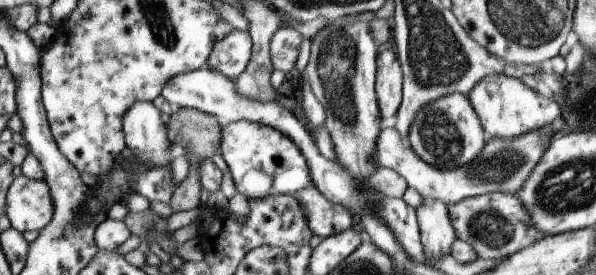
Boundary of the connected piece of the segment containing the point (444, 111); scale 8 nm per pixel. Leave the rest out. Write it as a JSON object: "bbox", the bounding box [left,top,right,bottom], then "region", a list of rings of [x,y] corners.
{"bbox":[406,93,486,169],"region":[[[452,93],[422,105],[408,127],[406,143],[429,165],[439,169],[463,166],[475,159],[486,142],[485,131],[467,96]]]}

